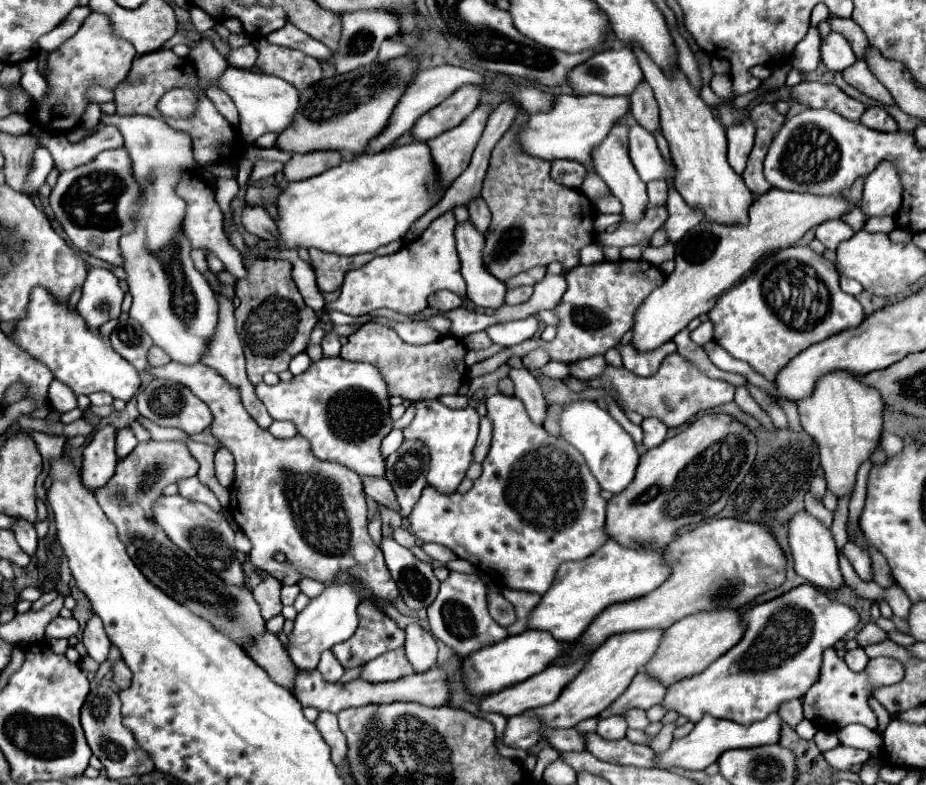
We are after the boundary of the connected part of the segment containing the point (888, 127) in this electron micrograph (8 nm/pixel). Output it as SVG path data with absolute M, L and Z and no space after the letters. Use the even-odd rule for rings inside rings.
M870 107L864 111L864 115L860 117L860 121L876 131L884 131L884 133L892 133L898 129L896 121L882 109L882 107Z

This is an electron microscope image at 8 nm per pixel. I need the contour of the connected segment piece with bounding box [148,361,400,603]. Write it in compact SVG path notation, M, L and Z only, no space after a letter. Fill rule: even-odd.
M170 361L164 367L148 367L148 371L154 377L188 385L210 407L214 415L212 433L236 459L228 511L252 541L248 557L256 569L270 573L282 585L296 585L304 577L330 583L340 573L348 573L372 597L390 603L398 599L400 591L386 569L382 551L368 535L366 495L362 479L352 469L316 459L310 453L310 443L300 435L276 439L260 429L244 409L240 391L206 365L176 365L176 361ZM276 551L286 555L284 563L270 559Z

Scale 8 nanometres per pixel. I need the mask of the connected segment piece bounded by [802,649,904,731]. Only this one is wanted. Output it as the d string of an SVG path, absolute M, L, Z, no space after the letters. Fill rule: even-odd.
M834 649L824 651L824 661L820 669L818 681L812 685L812 689L804 695L804 717L818 727L838 731L844 725L860 723L869 729L876 730L878 727L877 717L870 708L867 700L874 689L900 682L904 677L904 669L898 661L888 657L878 657L869 660L866 669L862 673L854 673L848 669L846 661L836 655Z

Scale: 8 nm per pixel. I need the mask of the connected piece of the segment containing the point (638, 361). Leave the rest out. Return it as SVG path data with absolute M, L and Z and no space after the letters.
M668 341L662 347L658 347L654 351L648 351L648 353L632 349L630 343L628 345L616 345L616 349L622 353L622 361L624 361L624 367L628 371L632 371L640 377L648 377L648 375L654 375L658 371L664 357L676 353L676 343Z

